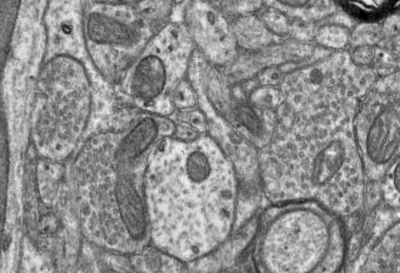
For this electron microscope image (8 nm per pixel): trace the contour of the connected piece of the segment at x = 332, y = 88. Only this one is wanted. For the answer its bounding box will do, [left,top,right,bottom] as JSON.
[258,48,377,219]

